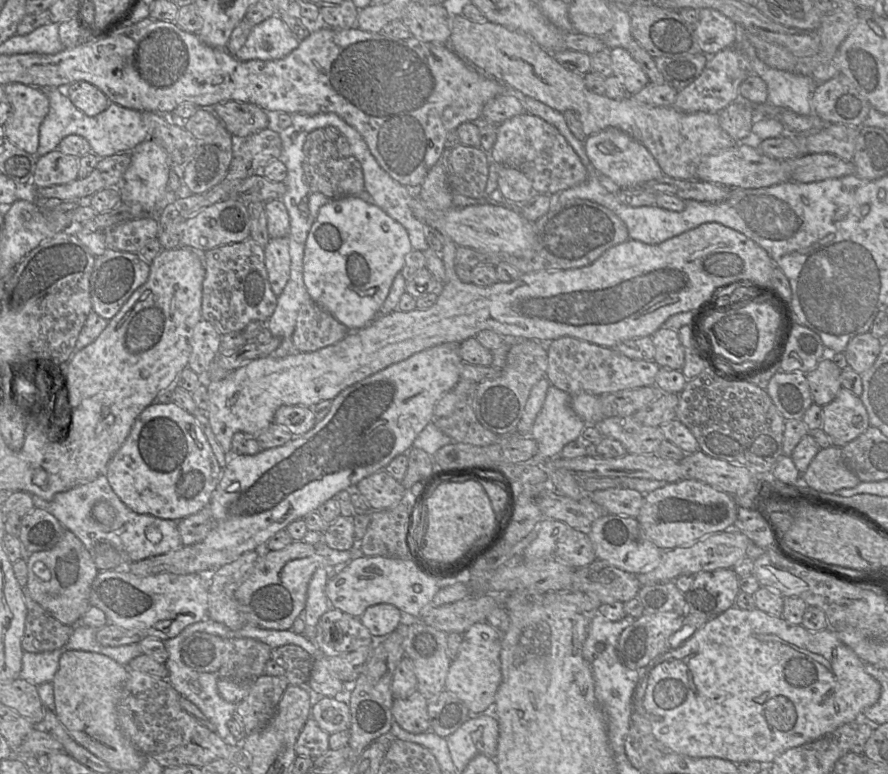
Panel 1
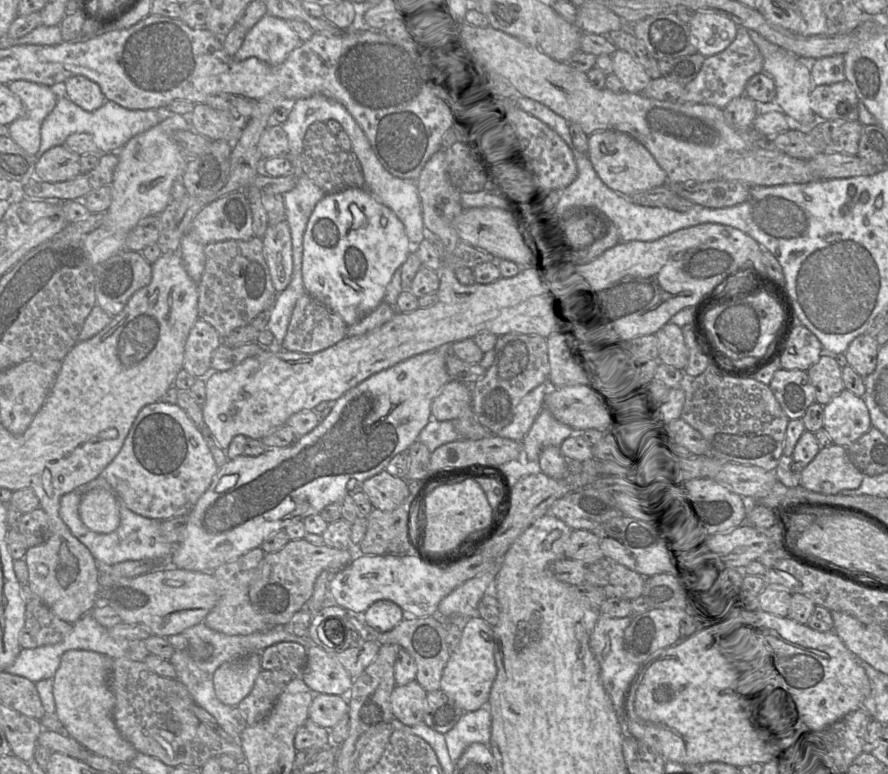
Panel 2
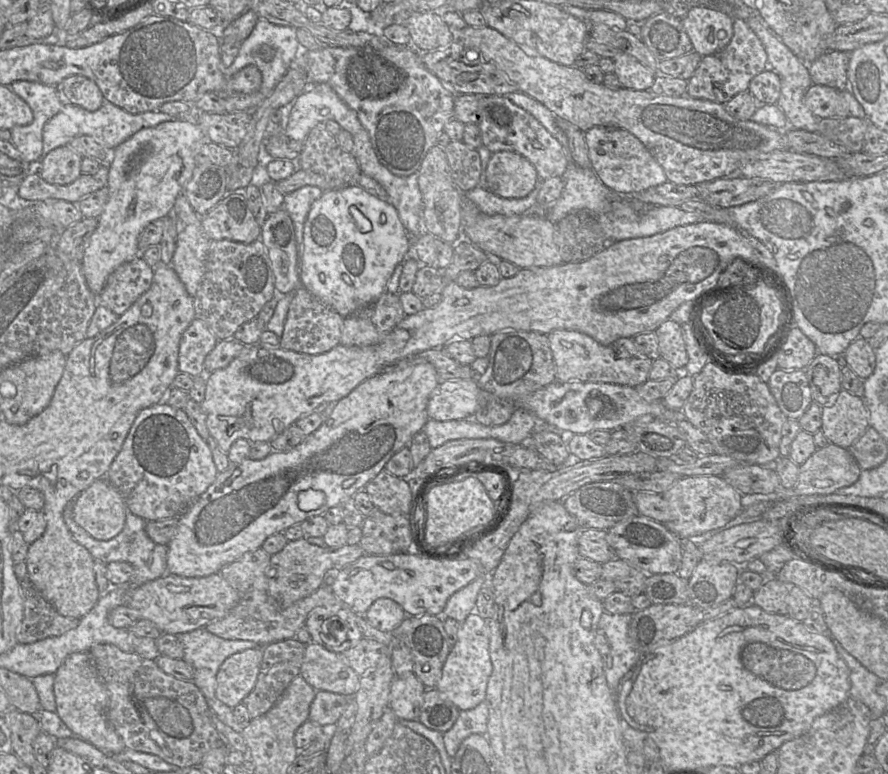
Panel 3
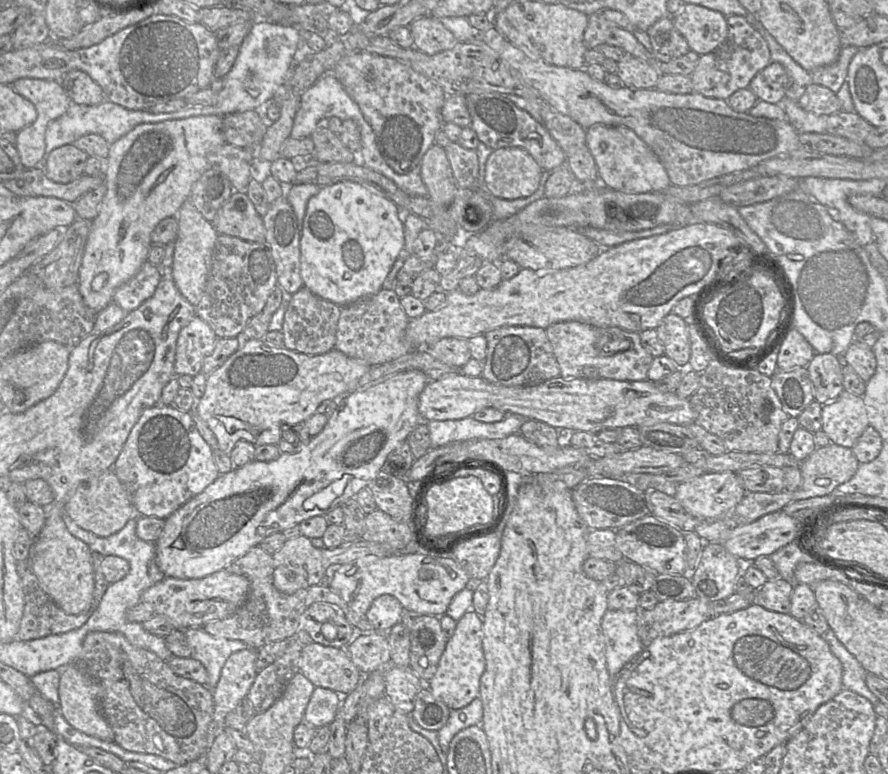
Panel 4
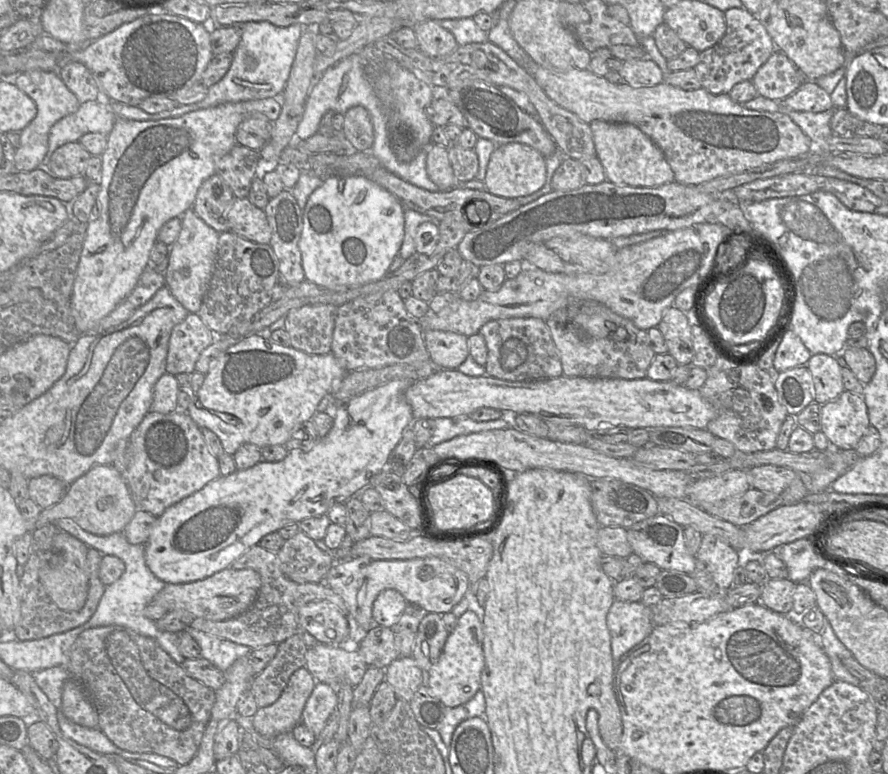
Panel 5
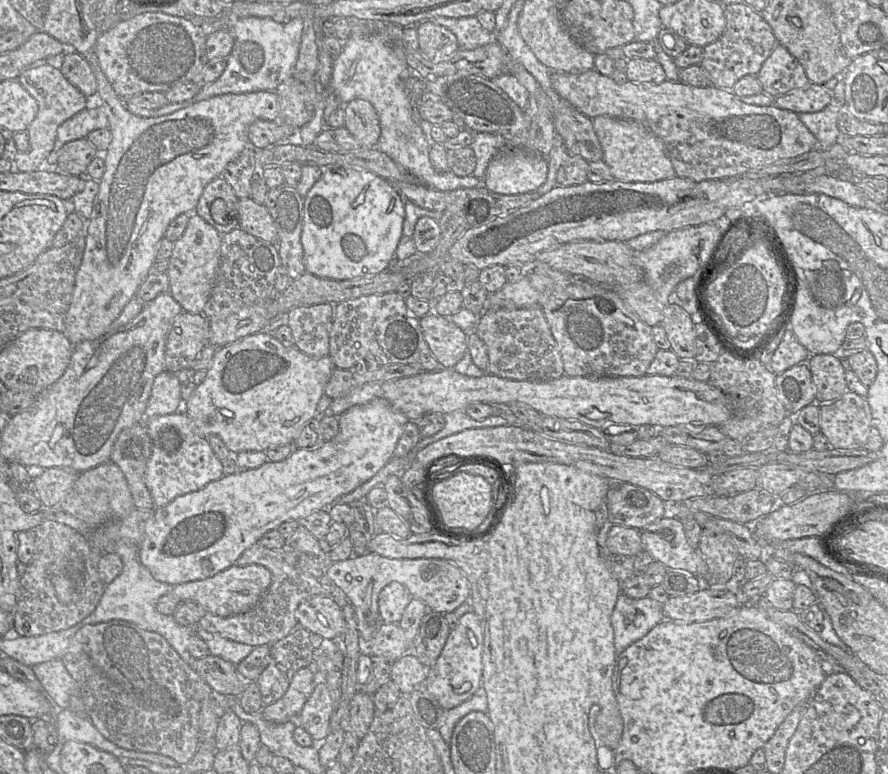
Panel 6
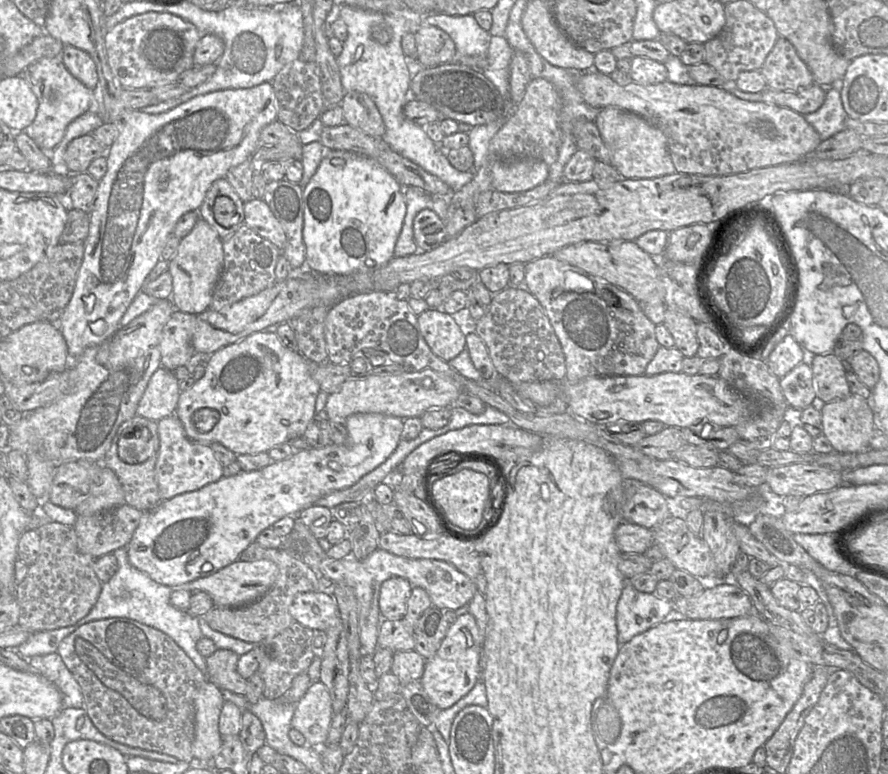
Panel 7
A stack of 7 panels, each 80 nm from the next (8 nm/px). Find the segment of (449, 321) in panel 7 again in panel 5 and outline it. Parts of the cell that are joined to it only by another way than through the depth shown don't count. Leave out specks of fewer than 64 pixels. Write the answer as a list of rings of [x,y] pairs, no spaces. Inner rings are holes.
[[[424,331],[424,341],[430,359],[442,369],[457,369],[470,355],[468,337],[456,332]]]

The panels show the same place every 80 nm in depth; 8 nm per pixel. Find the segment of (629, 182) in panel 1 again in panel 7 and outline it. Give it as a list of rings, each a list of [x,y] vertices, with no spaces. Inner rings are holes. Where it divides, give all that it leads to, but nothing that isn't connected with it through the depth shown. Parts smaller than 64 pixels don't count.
[[[607,106],[600,110],[594,122],[609,150],[610,164],[624,179],[650,179],[676,173],[666,136],[645,118],[615,106]]]

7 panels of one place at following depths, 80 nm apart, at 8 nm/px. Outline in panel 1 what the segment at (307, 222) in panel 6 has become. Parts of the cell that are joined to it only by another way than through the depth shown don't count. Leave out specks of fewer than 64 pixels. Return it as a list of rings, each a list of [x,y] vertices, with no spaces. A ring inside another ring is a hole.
[[[356,195],[331,199],[329,202],[320,207],[318,215],[308,233],[303,258],[304,284],[311,299],[315,303],[328,311],[350,331],[357,331],[369,325],[377,316],[380,315],[380,308],[389,294],[393,280],[396,274],[403,268],[406,255],[411,250],[413,250],[413,248],[406,228],[374,203],[368,203]]]

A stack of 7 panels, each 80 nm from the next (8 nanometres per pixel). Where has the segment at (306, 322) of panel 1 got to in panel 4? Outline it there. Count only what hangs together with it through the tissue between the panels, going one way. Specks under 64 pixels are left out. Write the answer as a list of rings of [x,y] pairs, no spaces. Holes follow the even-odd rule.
[[[301,287],[289,296],[282,327],[284,347],[307,355],[318,355],[331,351],[336,342],[341,310],[340,305],[313,294],[307,287]]]

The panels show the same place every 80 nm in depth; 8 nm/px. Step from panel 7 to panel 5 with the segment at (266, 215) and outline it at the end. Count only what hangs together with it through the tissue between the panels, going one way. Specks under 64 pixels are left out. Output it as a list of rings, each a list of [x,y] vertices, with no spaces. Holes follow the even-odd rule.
[[[235,198],[228,212],[230,231],[253,242],[269,244],[272,229],[263,209],[246,198]]]

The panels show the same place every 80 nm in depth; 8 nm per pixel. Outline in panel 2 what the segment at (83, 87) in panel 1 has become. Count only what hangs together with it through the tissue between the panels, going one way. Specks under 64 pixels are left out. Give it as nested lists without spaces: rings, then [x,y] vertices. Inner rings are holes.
[[[73,76],[65,82],[66,97],[87,112],[94,112],[107,101],[100,87],[84,76]]]

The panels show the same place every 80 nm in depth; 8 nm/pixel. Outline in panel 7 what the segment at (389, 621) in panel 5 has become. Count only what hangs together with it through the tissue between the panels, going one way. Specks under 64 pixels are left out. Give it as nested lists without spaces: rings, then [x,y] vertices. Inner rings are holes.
[[[392,577],[381,584],[378,602],[382,619],[403,619],[412,588],[410,582],[402,577]]]

